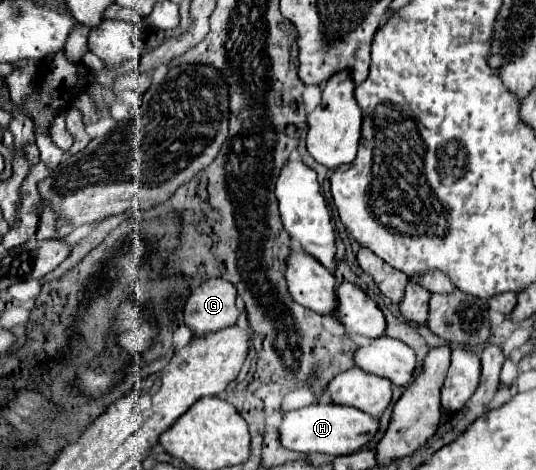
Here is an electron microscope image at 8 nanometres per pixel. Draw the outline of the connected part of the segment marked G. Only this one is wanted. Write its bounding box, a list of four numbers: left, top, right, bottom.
[184,279,242,335]

